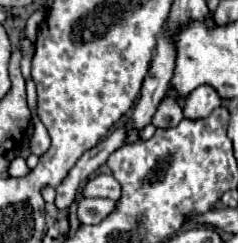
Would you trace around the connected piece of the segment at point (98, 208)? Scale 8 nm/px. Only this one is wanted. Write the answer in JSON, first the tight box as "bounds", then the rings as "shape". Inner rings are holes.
{"bounds":[77,199,113,225],"shape":[[[79,199],[77,201],[77,219],[81,223],[93,225],[105,219],[113,211],[113,201],[111,199]]]}

